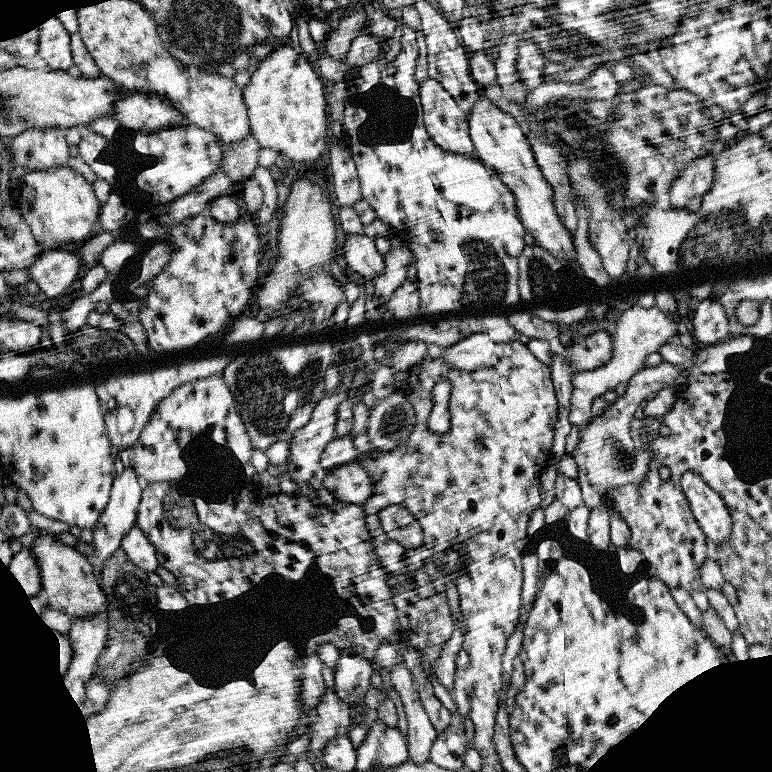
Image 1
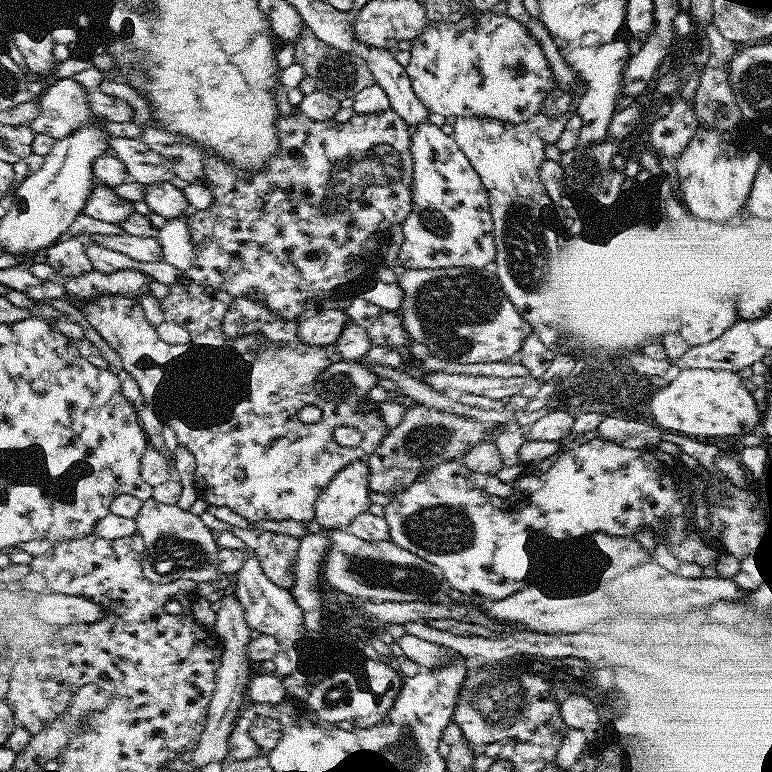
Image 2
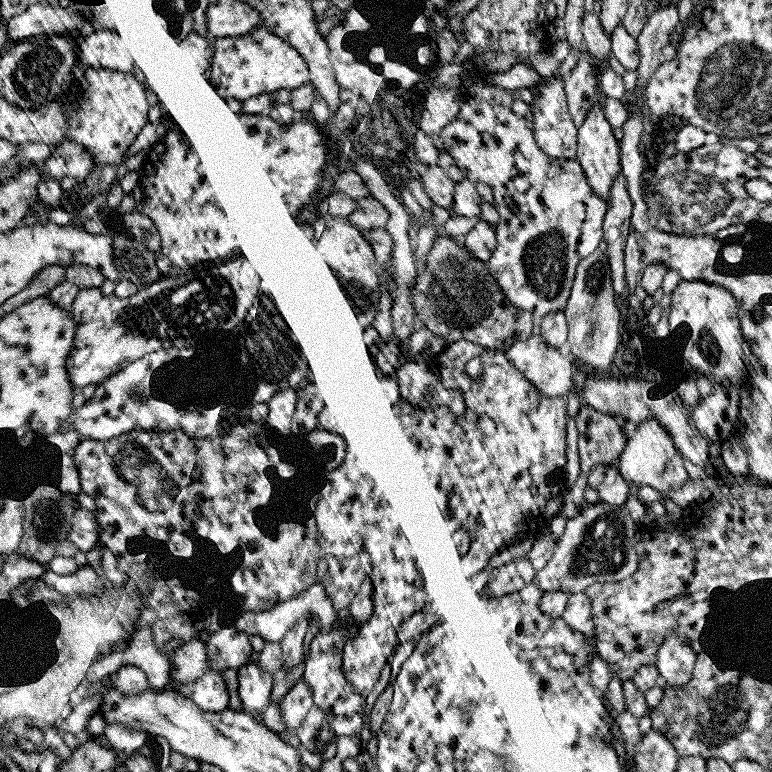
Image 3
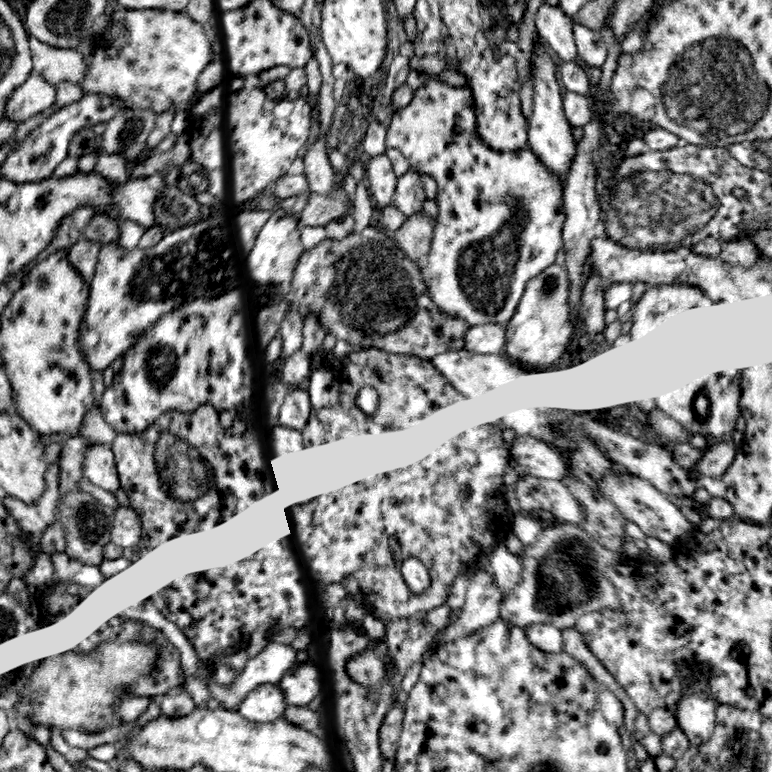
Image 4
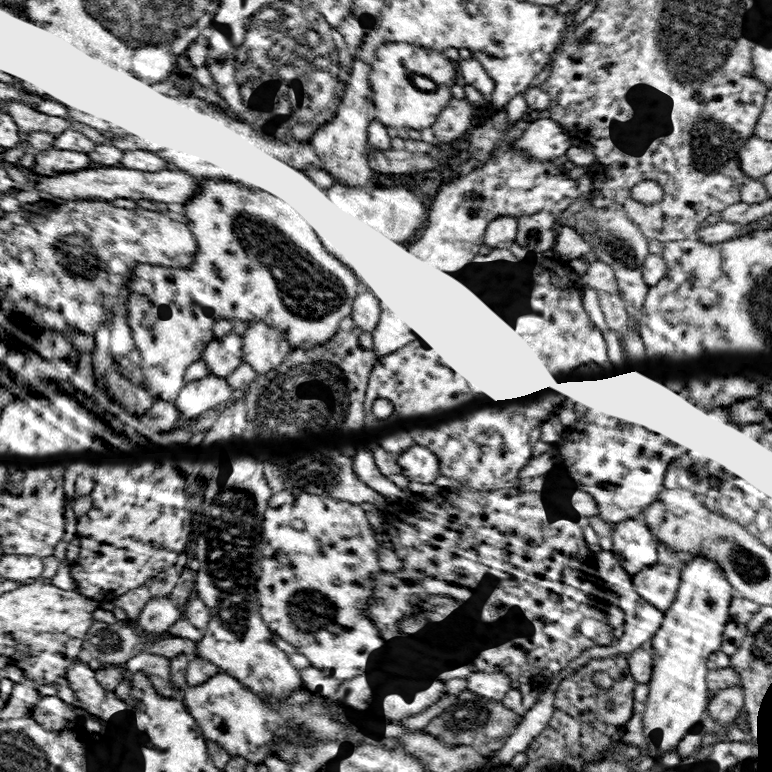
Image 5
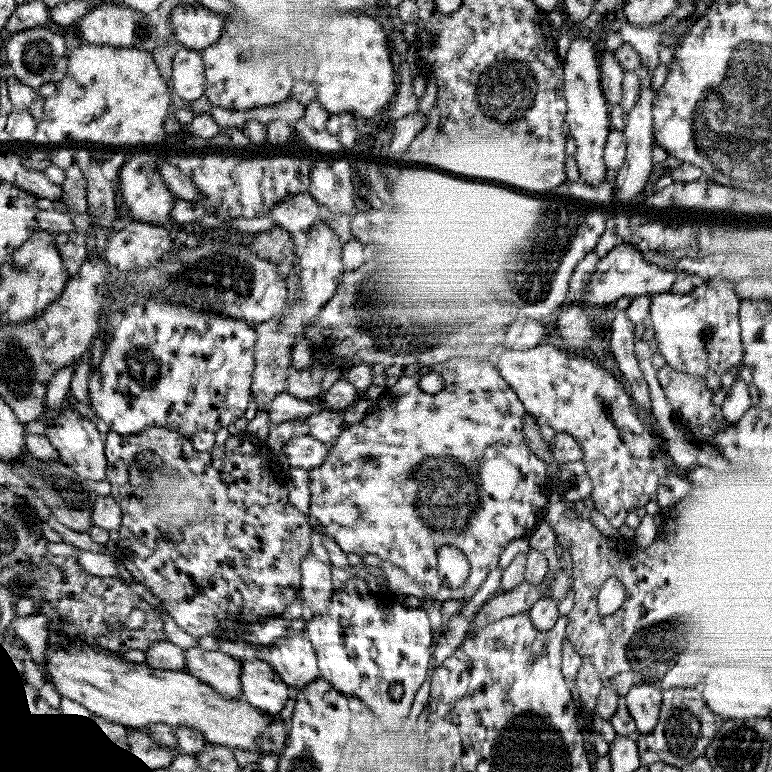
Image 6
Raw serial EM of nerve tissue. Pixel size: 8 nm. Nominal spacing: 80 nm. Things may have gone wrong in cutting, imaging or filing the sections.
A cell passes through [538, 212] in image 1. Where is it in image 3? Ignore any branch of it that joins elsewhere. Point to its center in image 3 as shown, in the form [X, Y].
[598, 152]

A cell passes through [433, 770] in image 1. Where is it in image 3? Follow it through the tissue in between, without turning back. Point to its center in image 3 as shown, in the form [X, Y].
[247, 751]

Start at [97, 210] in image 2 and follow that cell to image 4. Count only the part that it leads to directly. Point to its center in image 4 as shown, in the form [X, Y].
[300, 684]

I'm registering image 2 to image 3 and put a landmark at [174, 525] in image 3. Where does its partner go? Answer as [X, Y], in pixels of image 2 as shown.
[289, 167]

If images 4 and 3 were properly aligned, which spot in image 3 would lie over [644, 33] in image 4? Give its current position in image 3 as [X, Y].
[672, 37]

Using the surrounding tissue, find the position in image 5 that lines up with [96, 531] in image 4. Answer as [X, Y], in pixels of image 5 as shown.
[487, 707]

